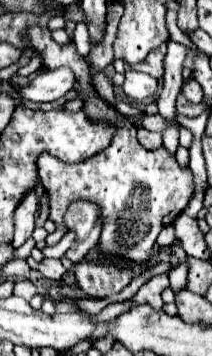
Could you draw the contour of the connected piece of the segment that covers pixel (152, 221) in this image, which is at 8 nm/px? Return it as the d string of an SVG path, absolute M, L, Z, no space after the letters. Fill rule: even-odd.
M41 25L27 27L23 33L23 41L27 47L33 47L33 51L43 57L43 63L48 69L60 66L73 69L73 73L77 73L81 95L85 97L83 112L90 119L109 120L116 126L111 145L87 161L69 165L57 161L57 157L39 157L39 179L49 197L49 219L61 225L69 201L93 199L101 205L103 211L103 233L99 249L105 251L105 255L121 255L131 261L145 263L153 253L159 231L165 225L171 225L193 197L193 173L189 169L181 169L175 157L169 157L163 147L147 151L139 145L137 129L133 124L111 105L107 106L89 83L89 67L85 59L77 53L75 43L59 45L51 37L51 31Z

